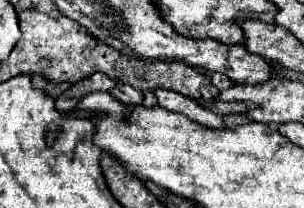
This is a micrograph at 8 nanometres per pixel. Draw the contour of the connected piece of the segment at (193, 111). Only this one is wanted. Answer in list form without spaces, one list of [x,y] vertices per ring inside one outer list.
[[[156,89],[154,91],[156,99],[158,99],[158,105],[164,107],[166,111],[172,111],[172,113],[182,113],[186,117],[190,117],[192,121],[200,123],[200,125],[206,125],[206,127],[212,127],[212,129],[222,129],[226,127],[224,125],[224,119],[208,109],[204,109],[202,105],[198,105],[194,99],[190,97],[184,97],[180,93],[174,93],[174,91],[166,91],[166,89]]]

